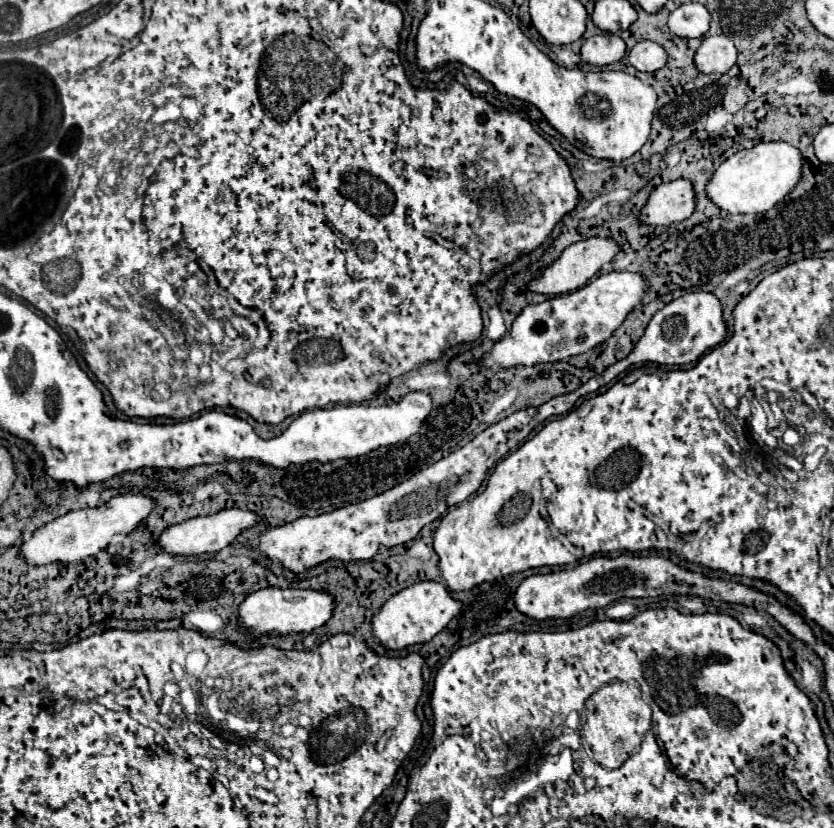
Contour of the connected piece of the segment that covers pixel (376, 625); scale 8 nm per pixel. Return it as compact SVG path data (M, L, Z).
M418 582L410 588L390 596L378 614L372 616L372 632L388 650L404 650L414 644L430 642L446 624L460 612L462 602L454 600L450 592L438 582Z

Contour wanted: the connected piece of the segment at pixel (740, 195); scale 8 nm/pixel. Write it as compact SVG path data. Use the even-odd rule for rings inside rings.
M762 142L730 156L706 184L708 198L730 214L762 214L776 206L800 180L802 154L788 142Z

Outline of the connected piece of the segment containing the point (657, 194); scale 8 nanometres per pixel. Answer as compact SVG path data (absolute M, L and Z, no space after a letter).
M680 178L654 188L646 206L640 212L640 222L650 226L670 226L692 216L696 194L690 180Z

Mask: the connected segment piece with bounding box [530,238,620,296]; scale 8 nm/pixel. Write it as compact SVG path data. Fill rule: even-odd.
M588 238L582 242L576 242L572 246L568 246L560 258L542 272L540 280L530 282L530 290L532 292L540 292L546 296L556 296L556 294L564 294L570 290L578 290L582 288L592 276L598 274L598 270L606 264L610 264L610 260L620 252L620 246L616 244L616 240L612 238Z

